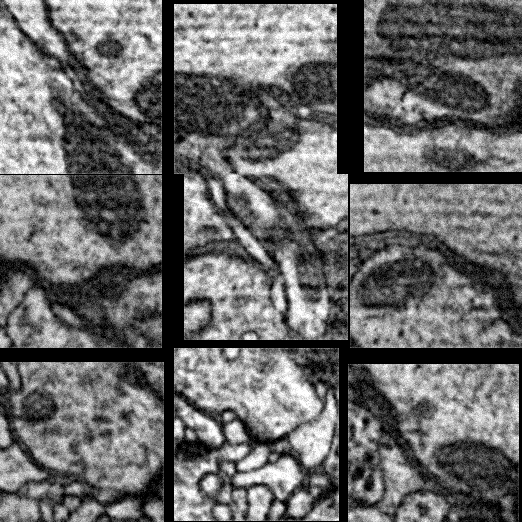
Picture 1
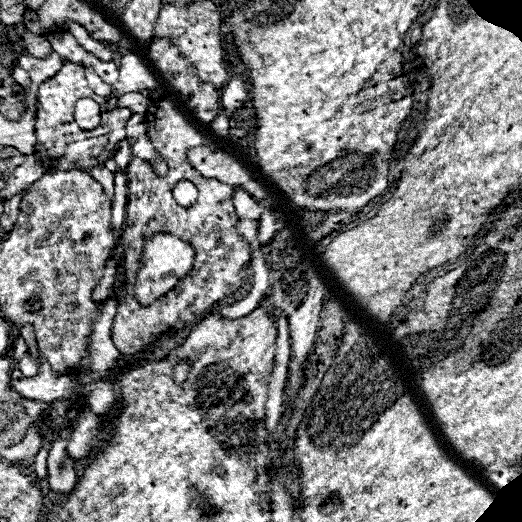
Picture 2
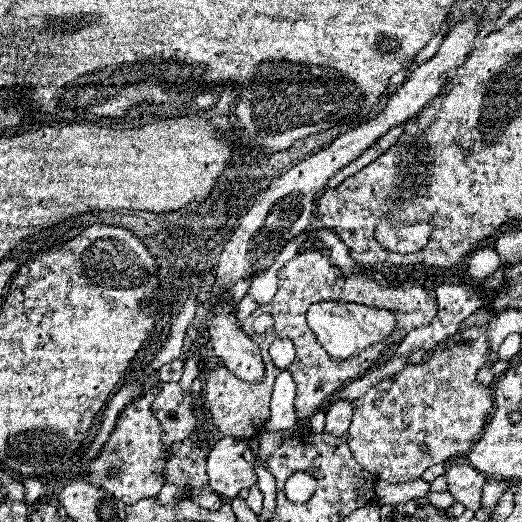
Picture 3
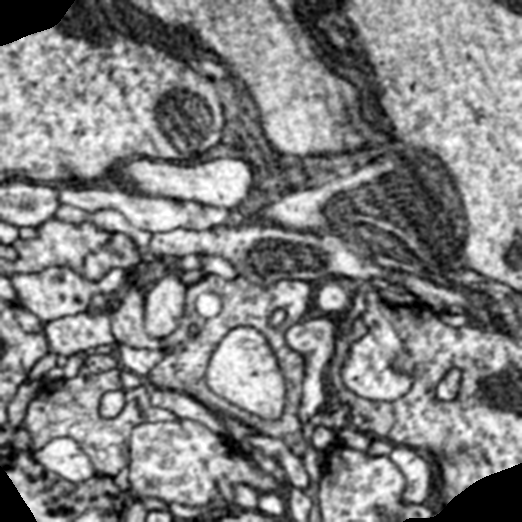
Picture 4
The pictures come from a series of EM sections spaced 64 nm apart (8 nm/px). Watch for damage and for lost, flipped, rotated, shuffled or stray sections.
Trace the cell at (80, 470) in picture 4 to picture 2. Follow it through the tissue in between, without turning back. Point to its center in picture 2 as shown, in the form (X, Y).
(20, 135)

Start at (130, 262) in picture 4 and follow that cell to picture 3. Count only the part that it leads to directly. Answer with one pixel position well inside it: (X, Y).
(175, 411)

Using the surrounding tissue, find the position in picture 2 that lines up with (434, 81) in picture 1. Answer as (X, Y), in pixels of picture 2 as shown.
(474, 294)

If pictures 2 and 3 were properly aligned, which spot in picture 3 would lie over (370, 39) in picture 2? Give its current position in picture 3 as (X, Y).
(11, 352)

